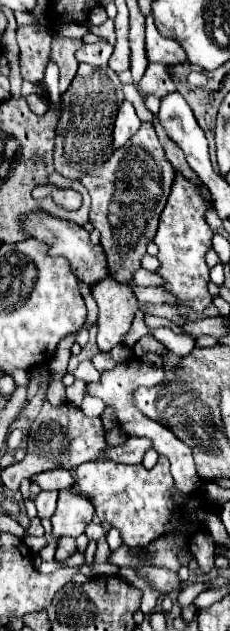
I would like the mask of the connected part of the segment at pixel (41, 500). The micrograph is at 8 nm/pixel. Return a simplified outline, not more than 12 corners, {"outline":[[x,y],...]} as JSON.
{"outline":[[40,491],[36,503],[40,519],[50,519],[58,491]]}

